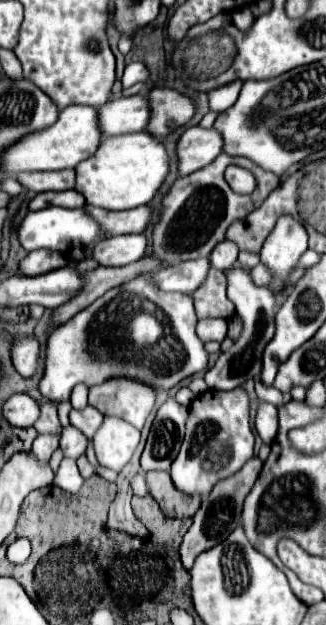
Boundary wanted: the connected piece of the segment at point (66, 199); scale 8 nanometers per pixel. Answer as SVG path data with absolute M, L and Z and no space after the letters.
M67 190L67 192L43 192L43 194L35 194L33 200L39 200L43 204L61 206L61 208L83 208L85 206L85 198L79 192L75 192L75 190Z

